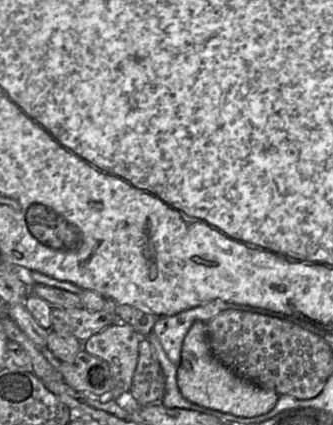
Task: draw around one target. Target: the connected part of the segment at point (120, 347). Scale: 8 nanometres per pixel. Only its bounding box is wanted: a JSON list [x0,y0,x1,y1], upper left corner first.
[83,321,143,400]

